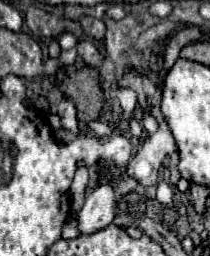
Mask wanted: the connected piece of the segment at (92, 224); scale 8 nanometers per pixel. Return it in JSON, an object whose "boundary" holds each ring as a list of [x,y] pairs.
{"boundary":[[[108,182],[98,184],[98,188],[86,194],[84,206],[76,212],[80,234],[96,234],[96,230],[104,230],[114,220],[114,204],[116,196]]]}

